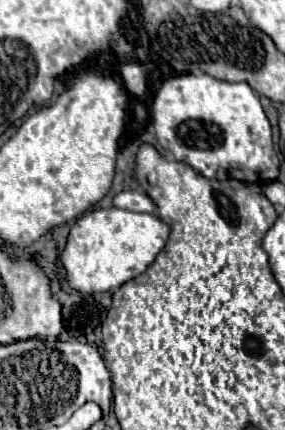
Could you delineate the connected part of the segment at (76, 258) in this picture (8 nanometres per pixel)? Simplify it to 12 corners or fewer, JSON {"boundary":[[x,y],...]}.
{"boundary":[[91,210],[59,256],[81,294],[147,270],[171,228],[155,214]]}

